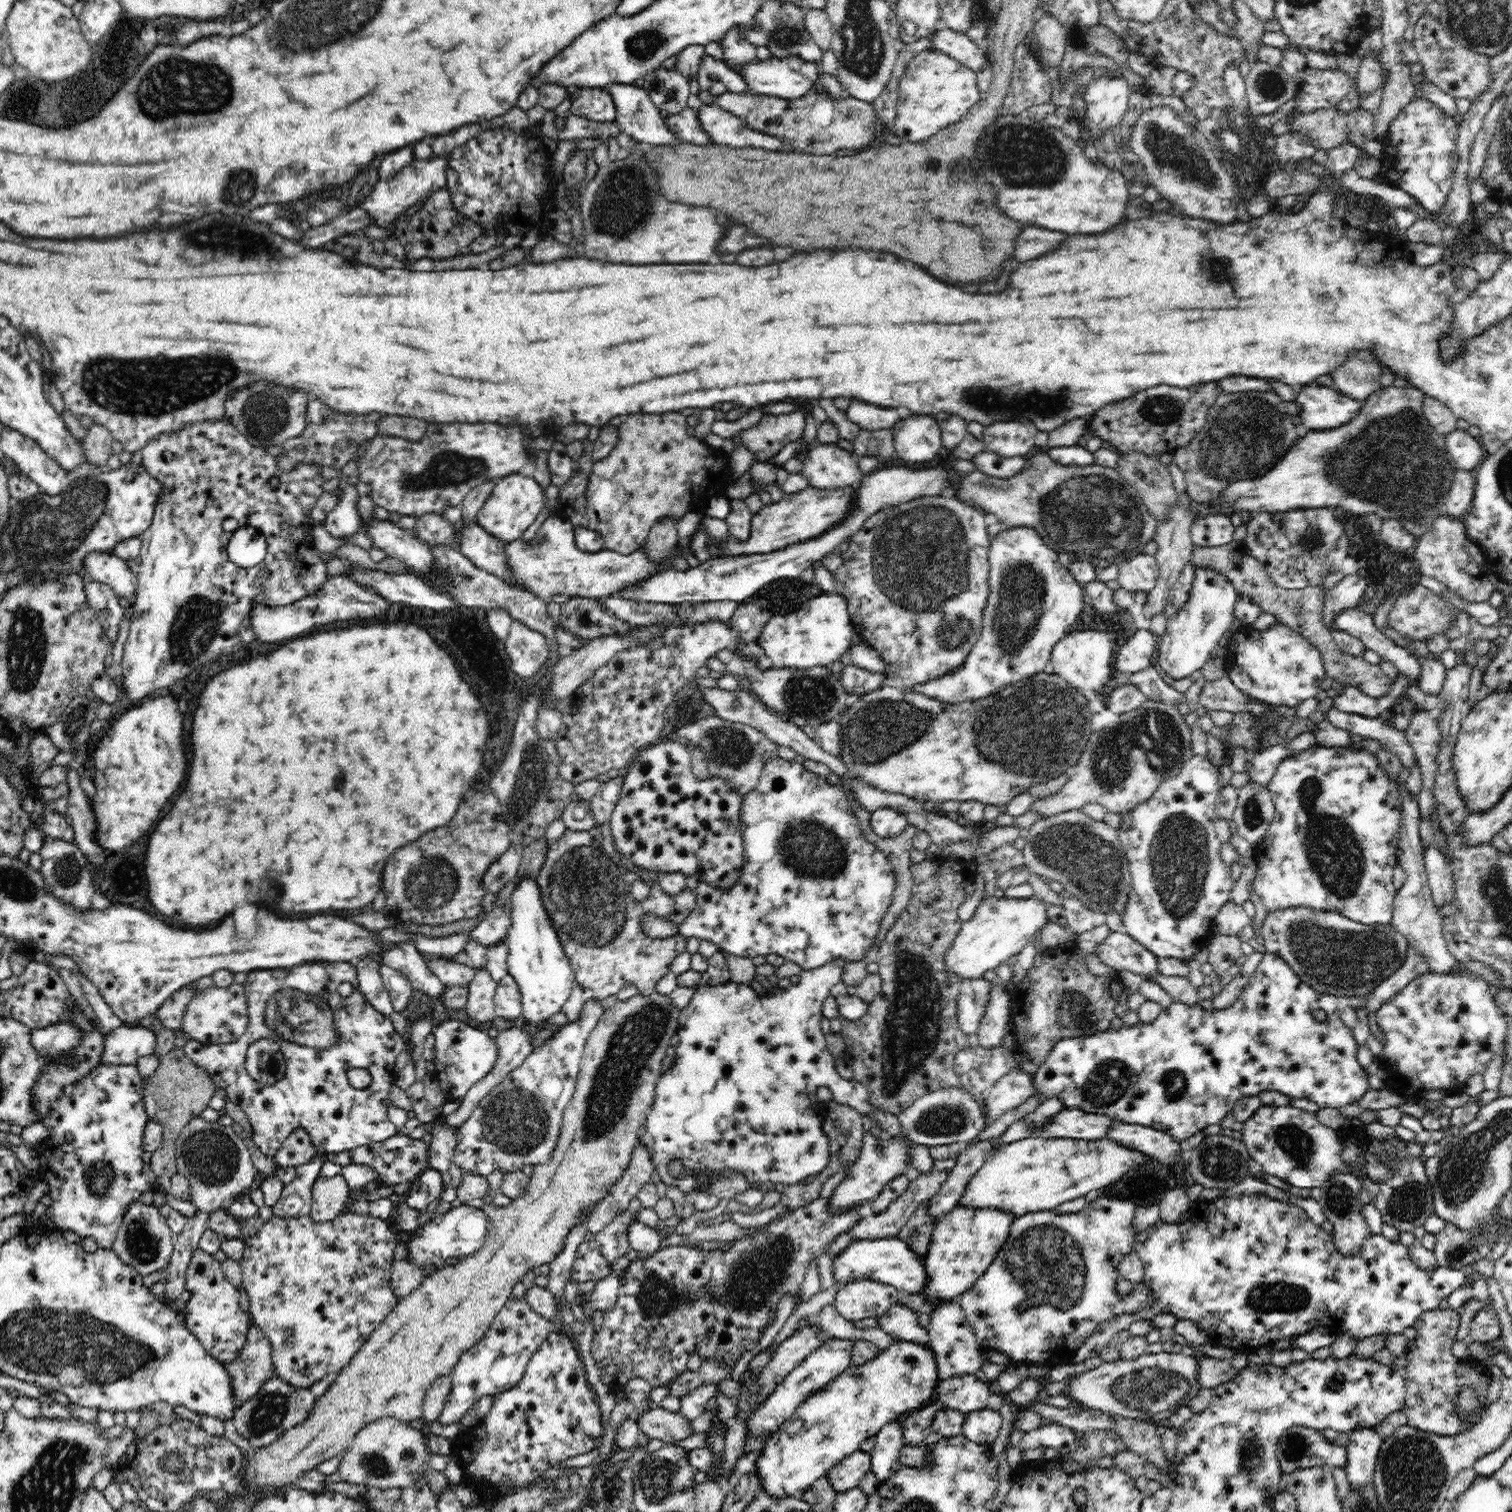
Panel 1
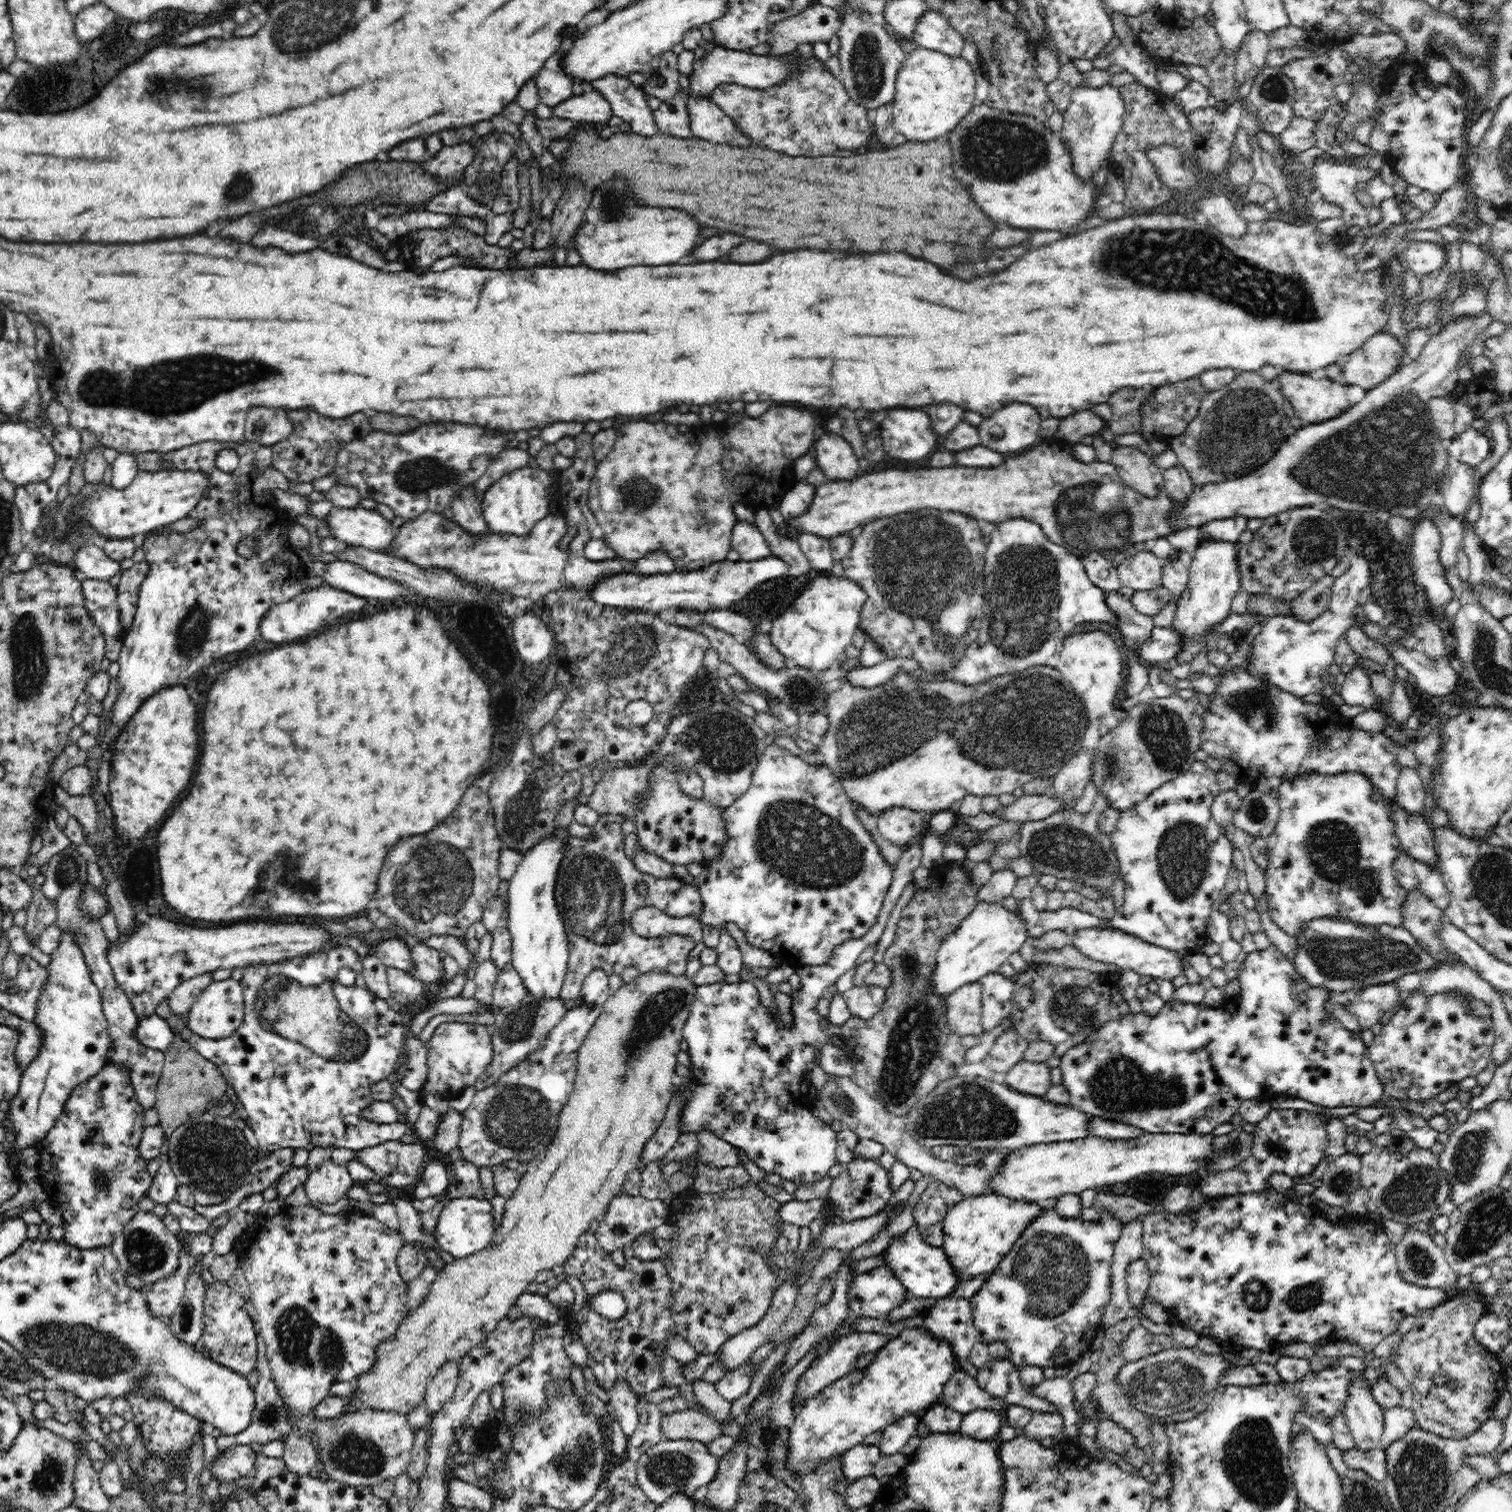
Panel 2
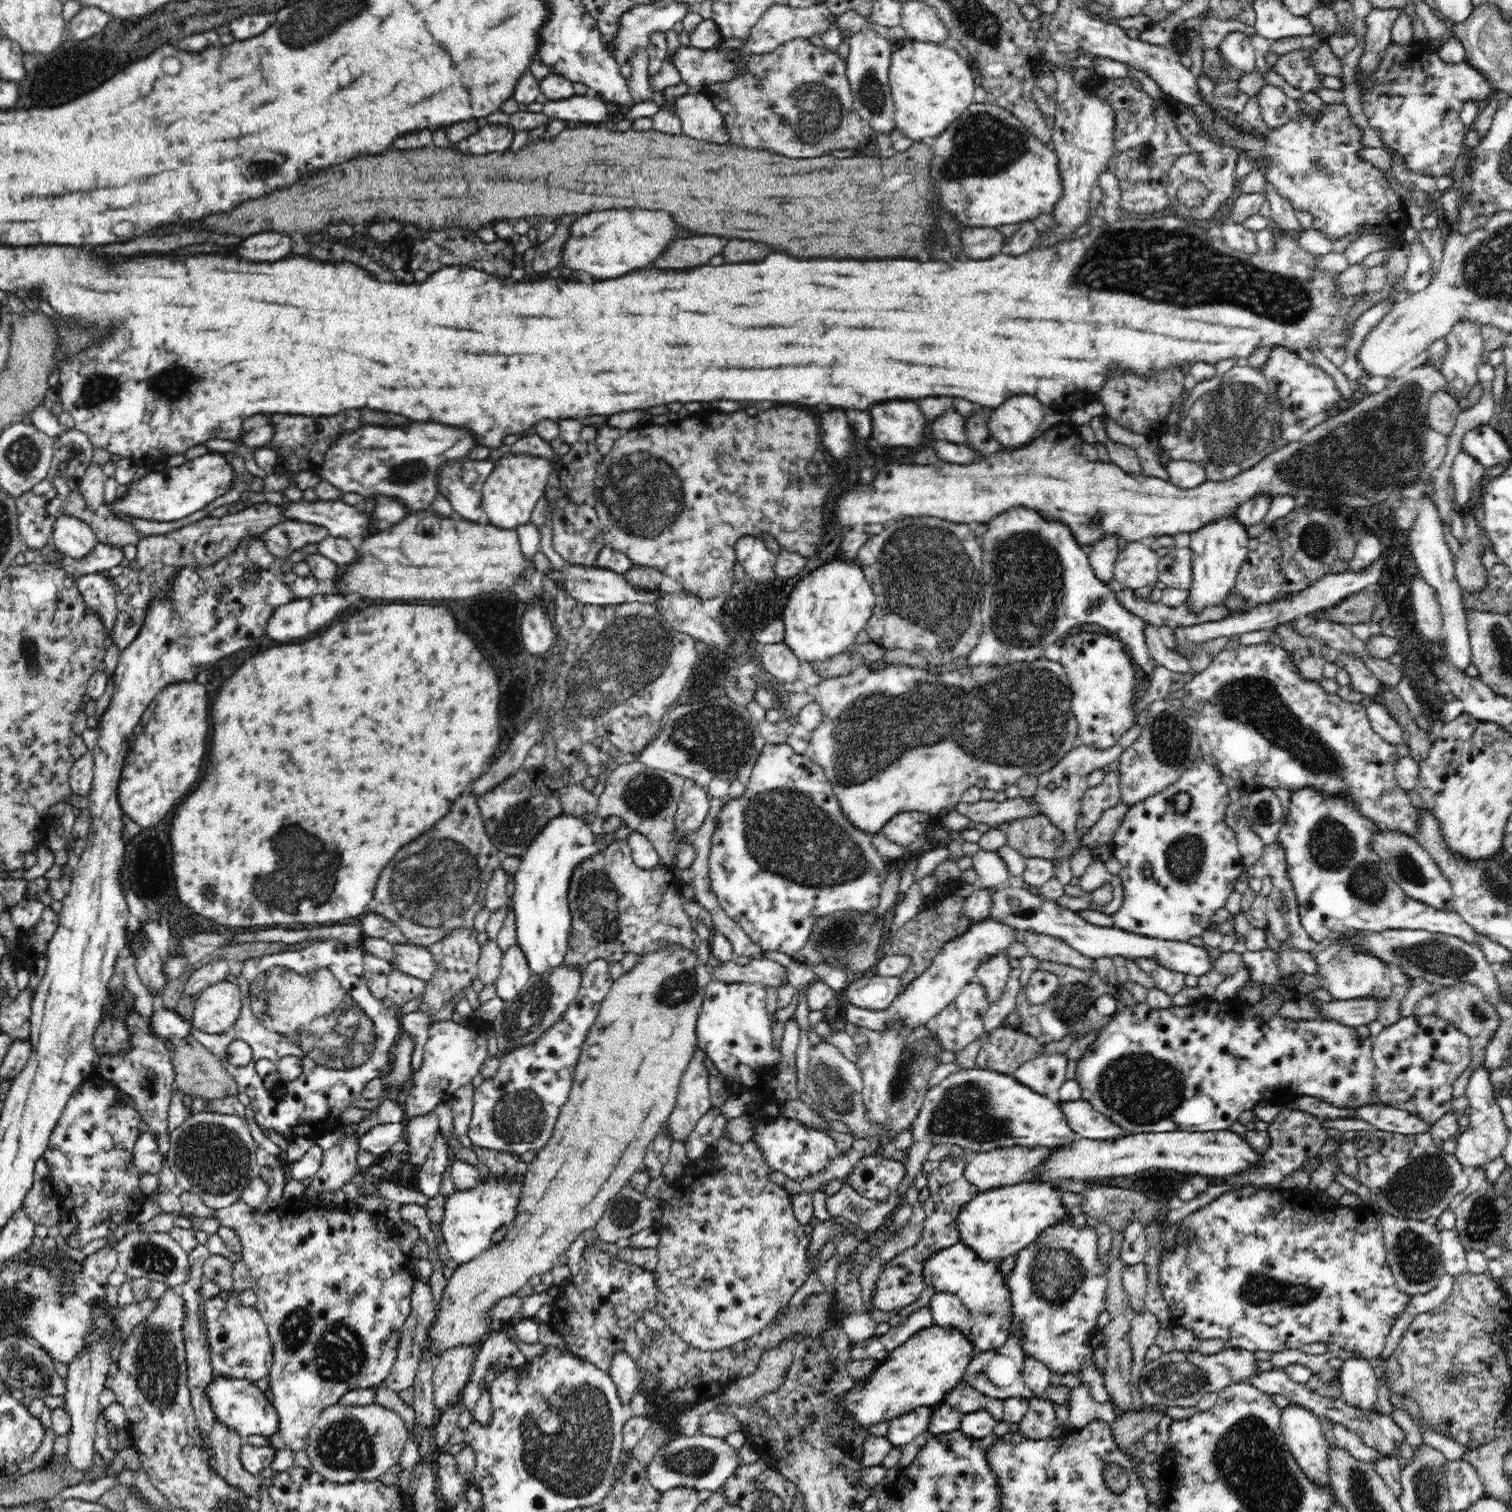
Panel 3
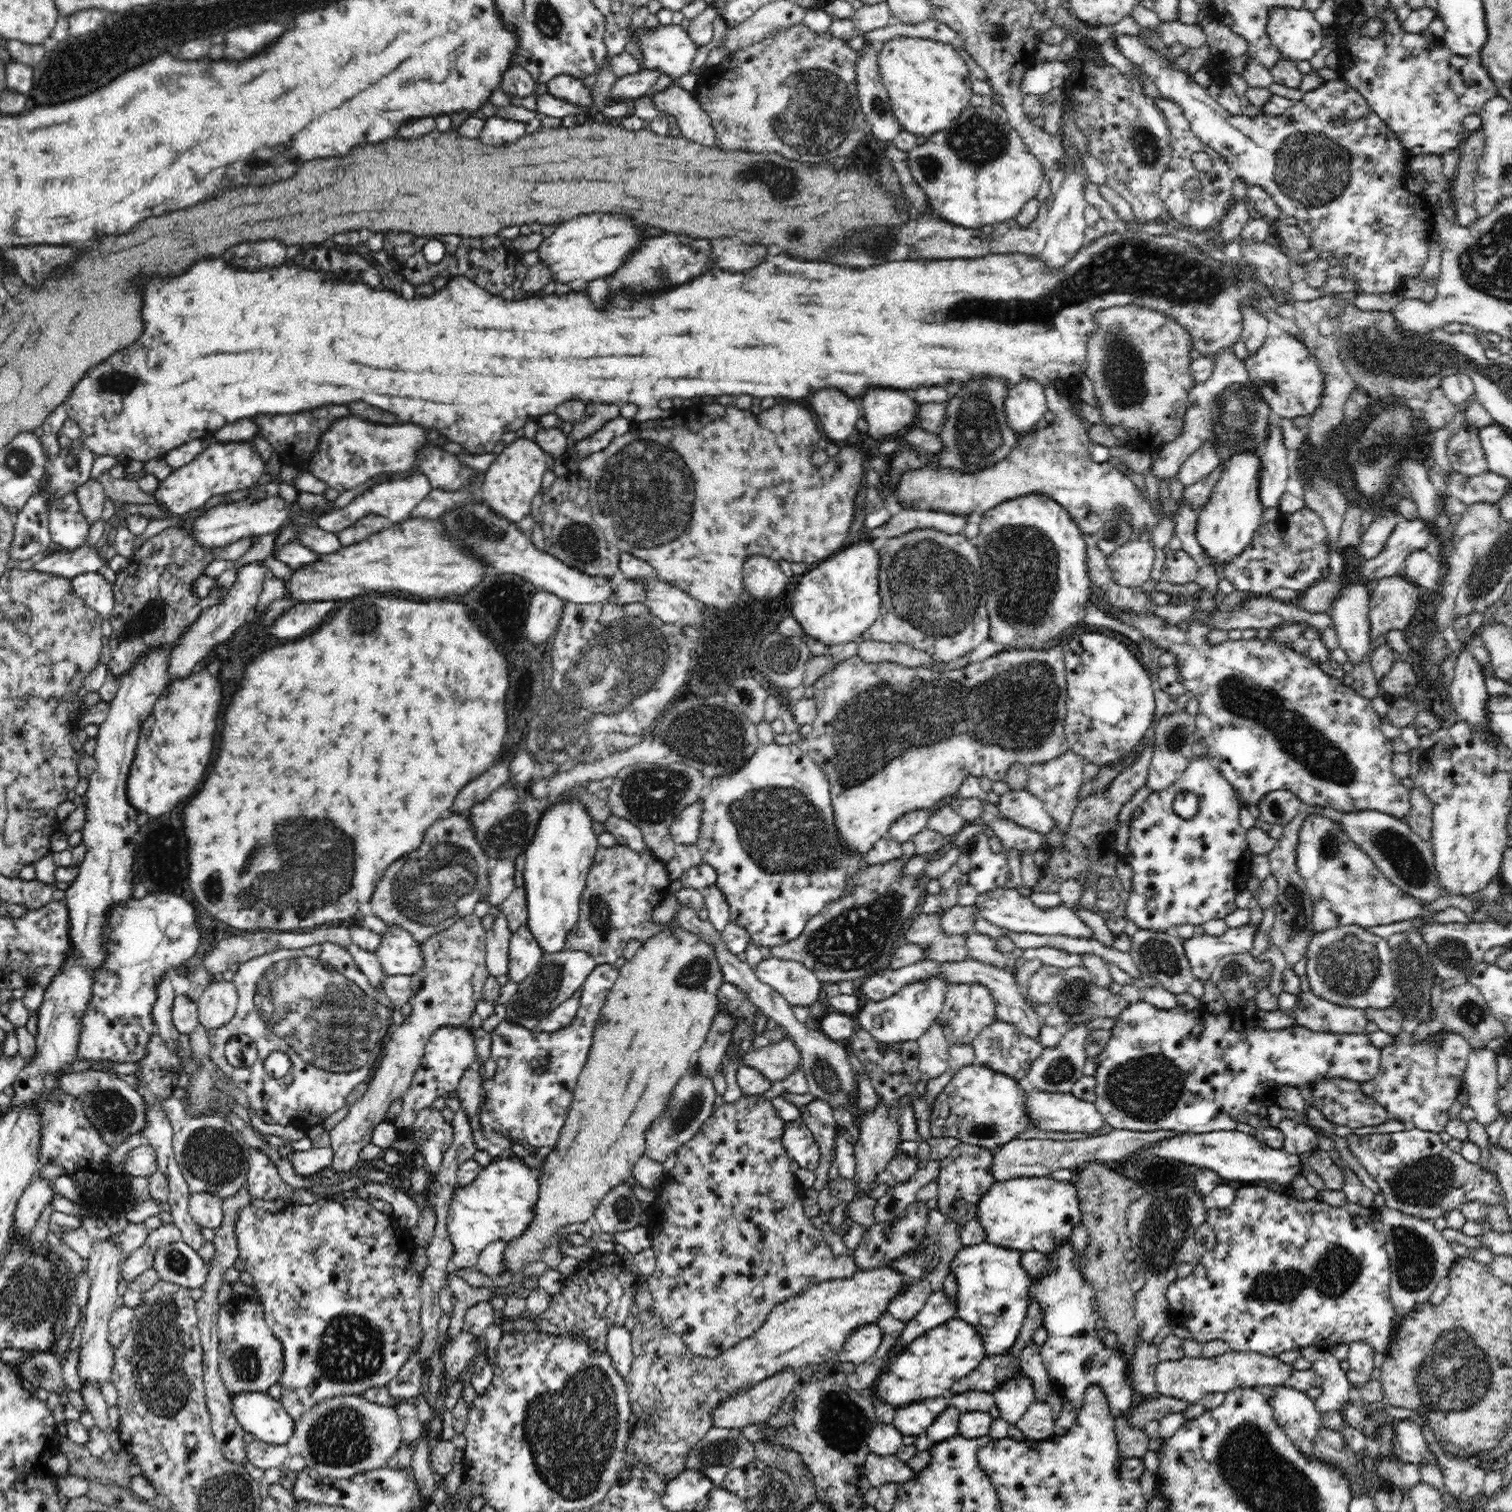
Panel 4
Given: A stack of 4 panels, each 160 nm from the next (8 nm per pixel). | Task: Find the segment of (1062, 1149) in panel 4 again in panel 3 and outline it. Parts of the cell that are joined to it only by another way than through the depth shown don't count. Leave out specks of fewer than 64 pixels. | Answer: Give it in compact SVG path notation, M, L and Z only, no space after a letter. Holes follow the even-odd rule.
M1018 1145L978 1152L964 1162L964 1180L974 1185L974 1189L979 1193L1001 1186L1017 1185L1030 1180L1032 1174L1036 1172L1036 1166L1040 1166L1040 1162L1050 1156L1050 1152L1052 1152L1051 1148L1028 1148Z

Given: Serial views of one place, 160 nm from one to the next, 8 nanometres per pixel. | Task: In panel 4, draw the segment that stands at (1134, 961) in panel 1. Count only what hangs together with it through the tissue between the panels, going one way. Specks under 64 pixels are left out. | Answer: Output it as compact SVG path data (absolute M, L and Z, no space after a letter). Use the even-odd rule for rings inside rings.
M998 888L986 894L979 894L975 900L982 918L996 926L1007 928L1012 932L1023 932L1026 934L1044 934L1048 936L1068 936L1070 938L1096 940L1092 929L1084 923L1076 910L1066 907L1064 904L1042 908L1036 906L1028 895L1018 893L1017 889ZM1244 925L1229 928L1221 936L1204 934L1182 939L1182 949L1195 978L1209 980L1221 958L1229 954L1248 953L1252 948L1254 930L1256 927Z

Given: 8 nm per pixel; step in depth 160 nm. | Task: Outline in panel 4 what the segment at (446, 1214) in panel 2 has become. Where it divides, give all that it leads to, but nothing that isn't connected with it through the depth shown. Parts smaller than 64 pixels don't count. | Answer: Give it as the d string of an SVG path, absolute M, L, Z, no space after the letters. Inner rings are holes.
M509 1152L506 1158L493 1159L468 1186L458 1186L447 1214L447 1232L454 1246L454 1253L448 1261L446 1273L453 1274L454 1270L461 1268L474 1268L486 1246L500 1240L510 1243L528 1229L534 1221L534 1204L538 1200L537 1174L540 1174L540 1169L530 1169L514 1153Z

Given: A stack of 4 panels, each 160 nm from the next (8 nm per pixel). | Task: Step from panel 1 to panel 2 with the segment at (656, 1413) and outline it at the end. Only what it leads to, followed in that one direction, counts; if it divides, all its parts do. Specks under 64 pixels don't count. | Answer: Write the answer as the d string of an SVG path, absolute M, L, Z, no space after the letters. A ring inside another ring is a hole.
M690 1408L664 1414L660 1425L666 1440L695 1440L705 1445L722 1435L723 1431L720 1422L710 1414Z

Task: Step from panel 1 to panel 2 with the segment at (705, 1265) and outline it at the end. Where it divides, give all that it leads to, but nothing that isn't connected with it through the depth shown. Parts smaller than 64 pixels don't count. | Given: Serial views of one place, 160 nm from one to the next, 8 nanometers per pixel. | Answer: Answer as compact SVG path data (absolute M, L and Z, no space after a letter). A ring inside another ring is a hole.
M855 1158L843 1165L840 1174L832 1179L828 1194L824 1198L826 1208L820 1220L828 1226L832 1223L854 1222L878 1214L886 1204L889 1204L892 1196L890 1179L886 1172L874 1159ZM589 1230L580 1236L577 1248L568 1256L563 1267L563 1272L568 1276L576 1276L582 1282L588 1297L604 1290L612 1290L618 1292L626 1302L626 1312L618 1320L603 1320L600 1314L588 1309L587 1306L583 1306L575 1320L577 1323L573 1326L573 1330L579 1335L582 1344L588 1350L589 1368L594 1373L596 1385L605 1391L611 1391L616 1381L624 1381L635 1393L649 1393L666 1386L663 1381L661 1364L657 1361L658 1353L659 1351L667 1352L666 1333L680 1337L671 1315L674 1283L668 1276L668 1257L664 1256L654 1261L644 1261L634 1257L627 1260L624 1268L618 1268L612 1262L611 1254L598 1245L594 1232Z

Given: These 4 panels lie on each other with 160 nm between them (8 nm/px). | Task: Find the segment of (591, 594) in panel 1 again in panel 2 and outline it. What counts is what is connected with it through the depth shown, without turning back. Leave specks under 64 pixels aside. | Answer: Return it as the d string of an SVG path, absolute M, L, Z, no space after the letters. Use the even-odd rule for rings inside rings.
M557 510L539 520L524 536L492 533L475 538L454 520L426 511L399 528L386 553L407 559L422 568L447 568L468 582L512 597L524 596L532 601L570 587L591 592L604 577L631 572L632 560L617 557L596 562L570 550L562 550L560 541L568 534L569 527L565 516Z

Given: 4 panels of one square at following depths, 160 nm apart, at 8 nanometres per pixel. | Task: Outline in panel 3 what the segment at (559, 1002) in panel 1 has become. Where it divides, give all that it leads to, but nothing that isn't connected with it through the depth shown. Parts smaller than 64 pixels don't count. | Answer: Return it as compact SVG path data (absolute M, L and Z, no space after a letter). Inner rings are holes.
M564 814L552 818L529 847L519 855L521 860L514 874L514 895L509 898L516 921L516 942L522 949L532 975L545 976L565 961L569 947L572 915L568 909L568 890L574 866L582 858L598 852L596 836L582 818Z

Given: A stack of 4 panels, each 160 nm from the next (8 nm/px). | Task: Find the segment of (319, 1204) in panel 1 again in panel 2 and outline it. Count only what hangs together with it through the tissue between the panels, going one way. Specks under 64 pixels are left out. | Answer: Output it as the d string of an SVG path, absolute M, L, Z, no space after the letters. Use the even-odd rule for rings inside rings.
M328 1159L307 1176L303 1185L312 1202L336 1204L340 1198L346 1198L348 1190L356 1184L346 1165L338 1165Z

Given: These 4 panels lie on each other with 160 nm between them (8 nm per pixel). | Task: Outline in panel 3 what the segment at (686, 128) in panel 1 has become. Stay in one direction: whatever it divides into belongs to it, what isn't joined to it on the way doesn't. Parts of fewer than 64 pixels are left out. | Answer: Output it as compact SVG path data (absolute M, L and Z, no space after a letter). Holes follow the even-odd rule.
M684 81L674 86L667 86L658 92L658 112L651 116L653 122L651 128L669 135L682 134L682 121L675 111L675 100L688 93L691 93L691 88Z

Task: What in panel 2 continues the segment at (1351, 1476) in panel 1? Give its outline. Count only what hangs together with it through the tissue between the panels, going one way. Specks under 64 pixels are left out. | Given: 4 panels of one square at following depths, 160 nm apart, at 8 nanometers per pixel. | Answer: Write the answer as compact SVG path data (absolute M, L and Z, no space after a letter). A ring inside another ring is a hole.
M1363 1376L1351 1384L1343 1414L1353 1436L1354 1448L1360 1451L1385 1448L1381 1444L1384 1411L1374 1402L1368 1389L1368 1381Z

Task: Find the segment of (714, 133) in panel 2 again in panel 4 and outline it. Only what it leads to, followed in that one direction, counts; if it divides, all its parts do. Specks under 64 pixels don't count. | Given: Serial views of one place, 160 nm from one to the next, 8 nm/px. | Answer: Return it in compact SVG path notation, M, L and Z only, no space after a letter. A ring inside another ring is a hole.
M670 84L667 89L655 94L653 101L662 115L668 112L676 118L684 138L702 145L715 146L717 133L710 115L702 108L694 93L678 87L678 84Z

